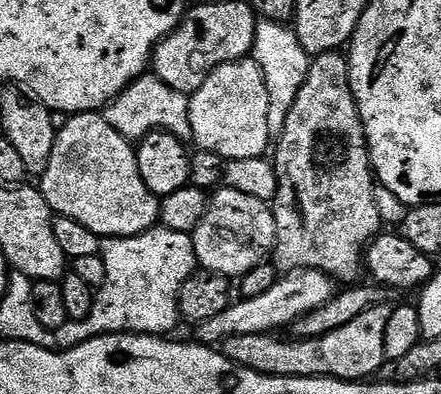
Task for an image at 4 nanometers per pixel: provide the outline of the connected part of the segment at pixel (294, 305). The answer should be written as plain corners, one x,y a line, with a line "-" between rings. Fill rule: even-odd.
297,269
294,273
284,274
271,291
263,295
255,295
244,299
234,300
219,315
207,319
203,324
196,326
196,340
200,344
210,347
217,347
224,343
229,337
239,335
255,335
256,333
272,334
274,331
281,331
284,327
292,326
303,315
323,307
334,297
335,282
333,278
325,273
319,273
315,269

